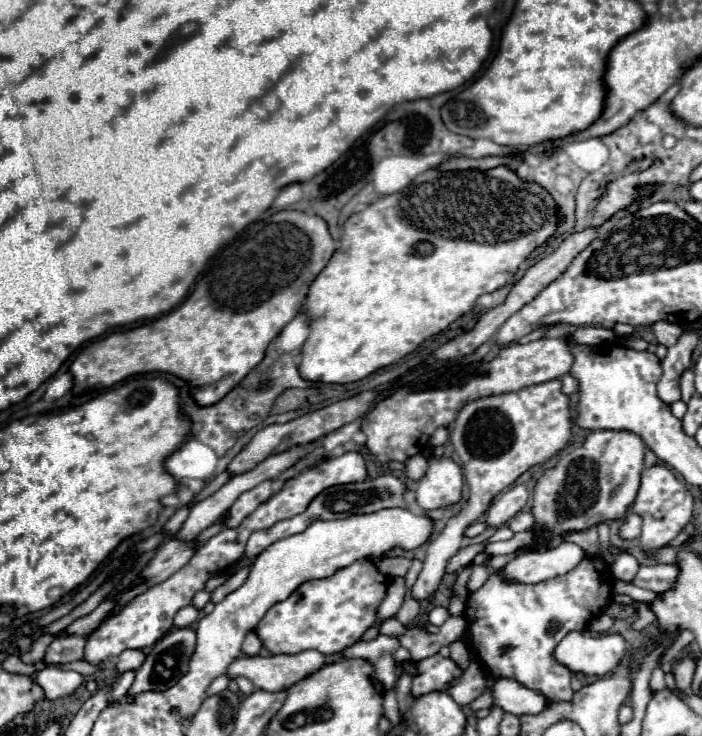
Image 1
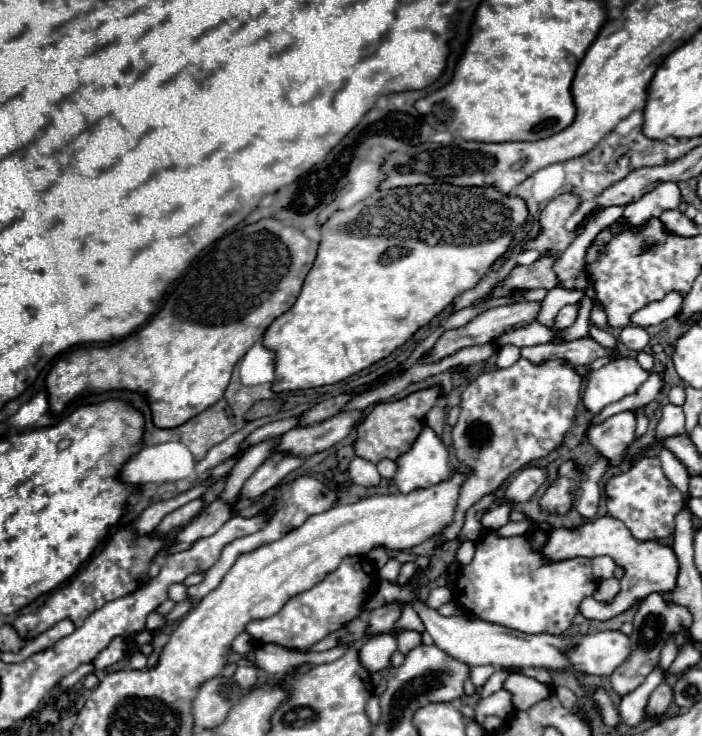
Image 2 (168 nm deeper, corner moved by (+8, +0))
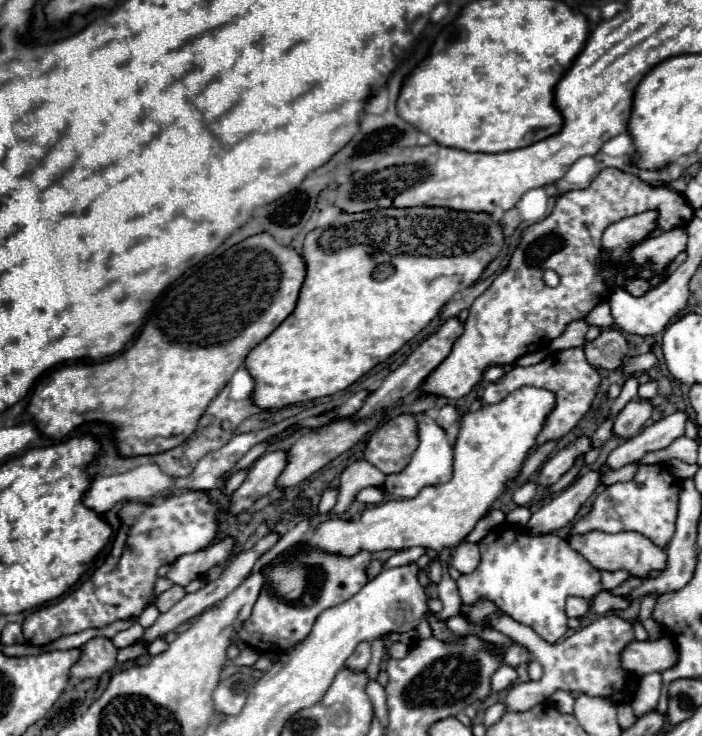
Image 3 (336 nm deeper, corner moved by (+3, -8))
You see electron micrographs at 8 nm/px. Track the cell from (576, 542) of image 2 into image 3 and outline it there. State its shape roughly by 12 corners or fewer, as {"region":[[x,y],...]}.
{"region":[[637,532],[573,534],[599,571],[635,578],[667,568],[667,554]]}

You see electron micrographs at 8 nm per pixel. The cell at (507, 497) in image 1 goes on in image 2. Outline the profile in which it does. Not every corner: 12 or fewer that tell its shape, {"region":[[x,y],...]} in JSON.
{"region":[[528,466],[514,478],[504,502],[520,504],[546,482],[548,468]]}

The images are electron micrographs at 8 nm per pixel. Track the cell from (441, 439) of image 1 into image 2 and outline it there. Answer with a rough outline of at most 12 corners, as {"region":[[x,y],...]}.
{"region":[[434,406],[426,414],[426,424],[440,436],[446,424],[446,412]]}

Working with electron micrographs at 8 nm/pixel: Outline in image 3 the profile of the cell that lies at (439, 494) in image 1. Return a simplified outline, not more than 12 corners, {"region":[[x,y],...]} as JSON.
{"region":[[417,414],[419,448],[407,468],[389,474],[393,498],[449,482],[453,448],[445,430]]}

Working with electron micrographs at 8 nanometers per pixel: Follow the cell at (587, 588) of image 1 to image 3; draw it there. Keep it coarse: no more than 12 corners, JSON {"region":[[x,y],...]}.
{"region":[[499,526],[457,580],[549,644],[599,570],[557,534]]}

